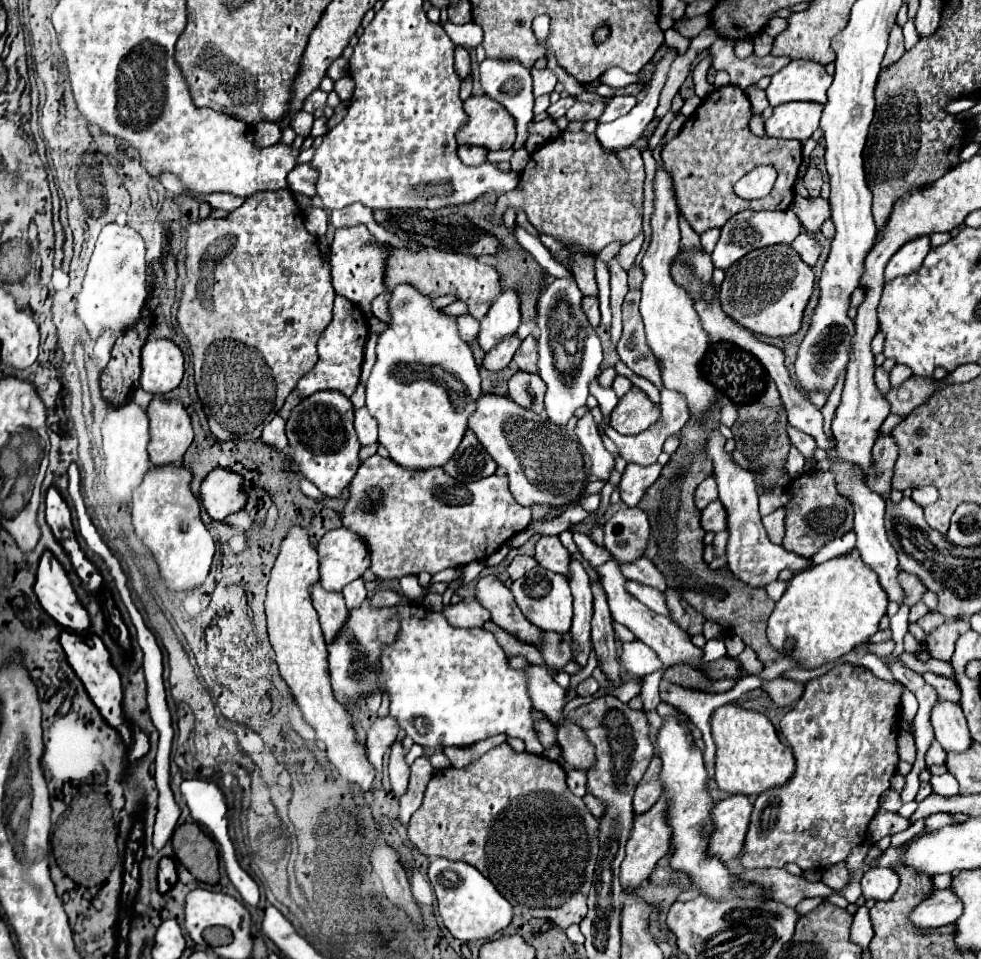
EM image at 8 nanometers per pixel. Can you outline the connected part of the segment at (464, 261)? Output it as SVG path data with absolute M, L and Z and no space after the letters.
M394 247L390 249L392 253L386 267L386 293L394 289L398 283L412 283L420 293L426 293L426 295L454 293L460 301L468 305L470 315L480 321L502 291L498 271L476 257L460 255L460 253L446 253L446 251L436 251L436 249L422 249L418 253L412 253L408 249L394 249Z

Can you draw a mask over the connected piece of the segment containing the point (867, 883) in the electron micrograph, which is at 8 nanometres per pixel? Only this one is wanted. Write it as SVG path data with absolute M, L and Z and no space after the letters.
M870 867L864 873L860 885L862 885L862 895L866 899L886 901L894 895L898 887L898 875L888 867Z

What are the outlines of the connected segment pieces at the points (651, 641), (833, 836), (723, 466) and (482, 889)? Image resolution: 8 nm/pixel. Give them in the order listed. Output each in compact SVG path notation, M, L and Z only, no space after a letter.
M614 559L606 561L604 565L598 565L598 567L592 567L596 571L596 575L600 577L602 581L602 587L608 595L608 605L610 605L610 611L612 611L612 617L616 623L620 625L626 625L642 643L646 643L648 647L652 647L656 651L656 655L660 657L660 661L666 665L666 667L672 667L676 663L690 663L690 665L696 665L700 661L700 655L702 655L702 649L698 649L696 645L692 645L690 641L690 635L686 631L682 631L672 619L664 617L664 615L656 615L654 611L650 611L646 605L642 605L638 599L634 599L628 589L626 589L626 577L622 575L618 563Z
M838 663L826 675L806 683L800 701L780 721L780 731L796 757L796 773L784 787L756 797L740 859L744 869L784 867L786 863L796 863L804 871L822 871L842 863L850 849L866 841L868 823L880 807L882 793L890 789L890 779L898 765L896 737L900 731L900 697L900 683L882 681L868 669L846 663Z
M716 431L716 435L712 435L712 439L708 439L708 457L714 463L714 479L718 483L718 491L720 491L720 501L726 509L726 529L728 529L728 543L726 543L726 559L728 559L728 569L744 583L748 583L750 587L766 587L768 583L778 579L778 573L782 569L808 569L810 559L804 557L796 557L790 551L786 551L780 545L774 545L762 525L762 517L758 513L758 491L756 491L756 483L754 477L738 467L732 461L732 455L724 451L724 443L726 439L722 437L722 433Z
M436 859L428 867L428 879L434 887L438 899L438 911L452 933L452 937L460 939L462 943L476 941L476 939L490 939L494 933L506 929L512 921L512 905L496 891L496 887L472 865L462 861L448 861Z

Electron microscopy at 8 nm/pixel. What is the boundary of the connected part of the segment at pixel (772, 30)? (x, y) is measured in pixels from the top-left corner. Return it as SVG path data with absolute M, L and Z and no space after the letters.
M774 17L774 19L768 23L766 33L772 35L772 37L776 37L776 35L780 35L786 27L788 27L788 21L786 21L786 19L782 19L782 17Z

